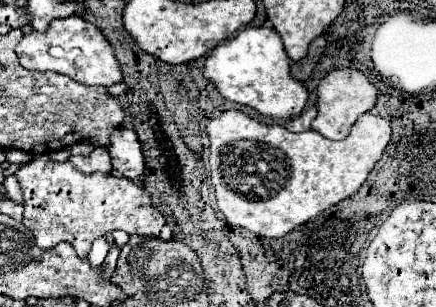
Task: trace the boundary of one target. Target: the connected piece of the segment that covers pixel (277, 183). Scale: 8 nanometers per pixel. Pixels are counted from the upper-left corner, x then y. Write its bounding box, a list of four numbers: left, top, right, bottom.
[206,110,390,238]

